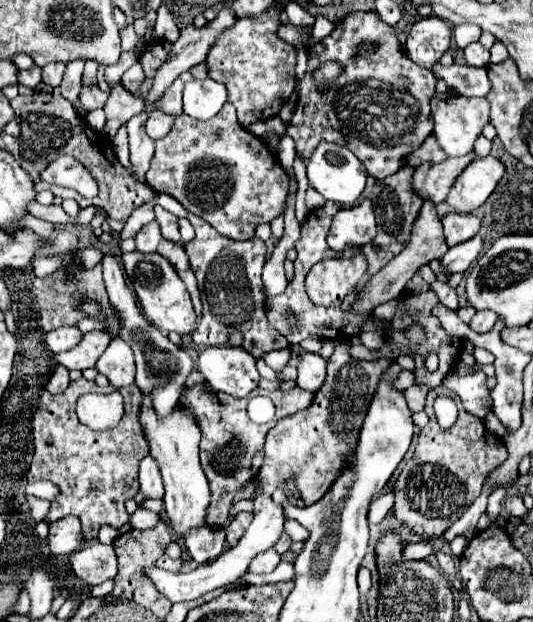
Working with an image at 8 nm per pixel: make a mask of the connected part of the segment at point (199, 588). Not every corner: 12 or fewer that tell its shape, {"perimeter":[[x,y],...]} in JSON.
{"perimeter":[[255,498],[253,522],[217,560],[187,574],[153,566],[147,576],[171,602],[237,582],[277,544],[285,508]]}

